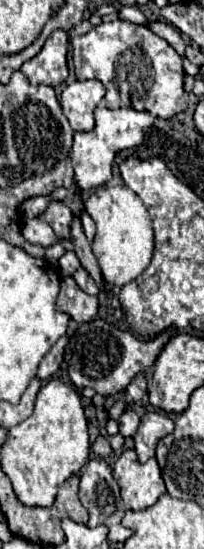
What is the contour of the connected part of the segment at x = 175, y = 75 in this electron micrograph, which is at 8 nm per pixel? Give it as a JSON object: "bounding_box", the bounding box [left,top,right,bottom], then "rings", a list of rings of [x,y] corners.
{"bounding_box":[71,20,187,118],"rings":[[[125,20],[101,22],[91,32],[71,38],[71,50],[77,80],[101,80],[107,88],[103,98],[107,108],[127,104],[135,110],[147,110],[157,118],[171,118],[187,108],[187,92],[183,90],[183,58],[147,26]]]}

